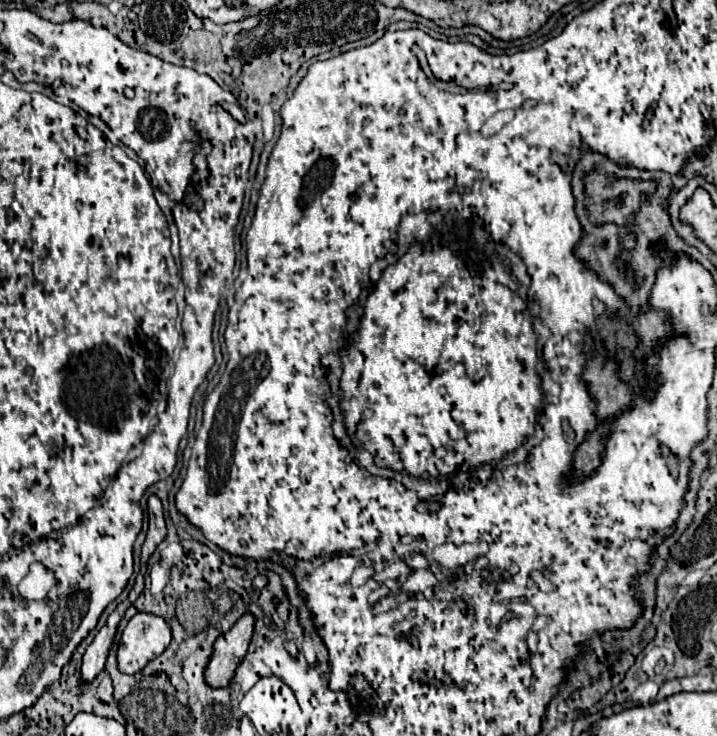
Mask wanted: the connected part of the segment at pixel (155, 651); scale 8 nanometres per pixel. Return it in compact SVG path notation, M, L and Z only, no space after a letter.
M137 612L125 626L117 650L119 670L137 674L155 656L163 654L171 642L169 624L155 614Z

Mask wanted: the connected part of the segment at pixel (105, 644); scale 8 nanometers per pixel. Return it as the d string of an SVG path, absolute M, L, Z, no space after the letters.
M135 584L131 596L117 604L117 608L109 614L105 626L97 632L97 636L93 638L93 642L87 646L87 650L83 654L83 664L81 664L81 682L83 684L91 684L95 680L95 676L103 670L105 660L107 660L107 652L109 652L109 646L111 646L111 640L115 636L115 630L117 630L117 626L119 626L125 610L135 600L135 594L141 592L139 588L141 588L141 584Z

